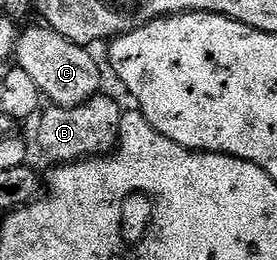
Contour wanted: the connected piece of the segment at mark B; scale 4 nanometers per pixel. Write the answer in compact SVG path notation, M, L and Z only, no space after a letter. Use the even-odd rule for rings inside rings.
M98 93L75 108L51 105L38 116L39 147L52 159L52 164L78 163L81 159L110 155L118 148L125 111L124 108L119 108L117 100L110 99L105 94Z

